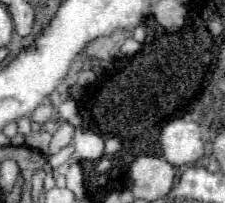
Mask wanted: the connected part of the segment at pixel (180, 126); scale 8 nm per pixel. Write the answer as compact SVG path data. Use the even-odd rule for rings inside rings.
M184 117L172 119L162 127L160 145L166 161L170 161L174 167L192 165L204 157L200 125Z

